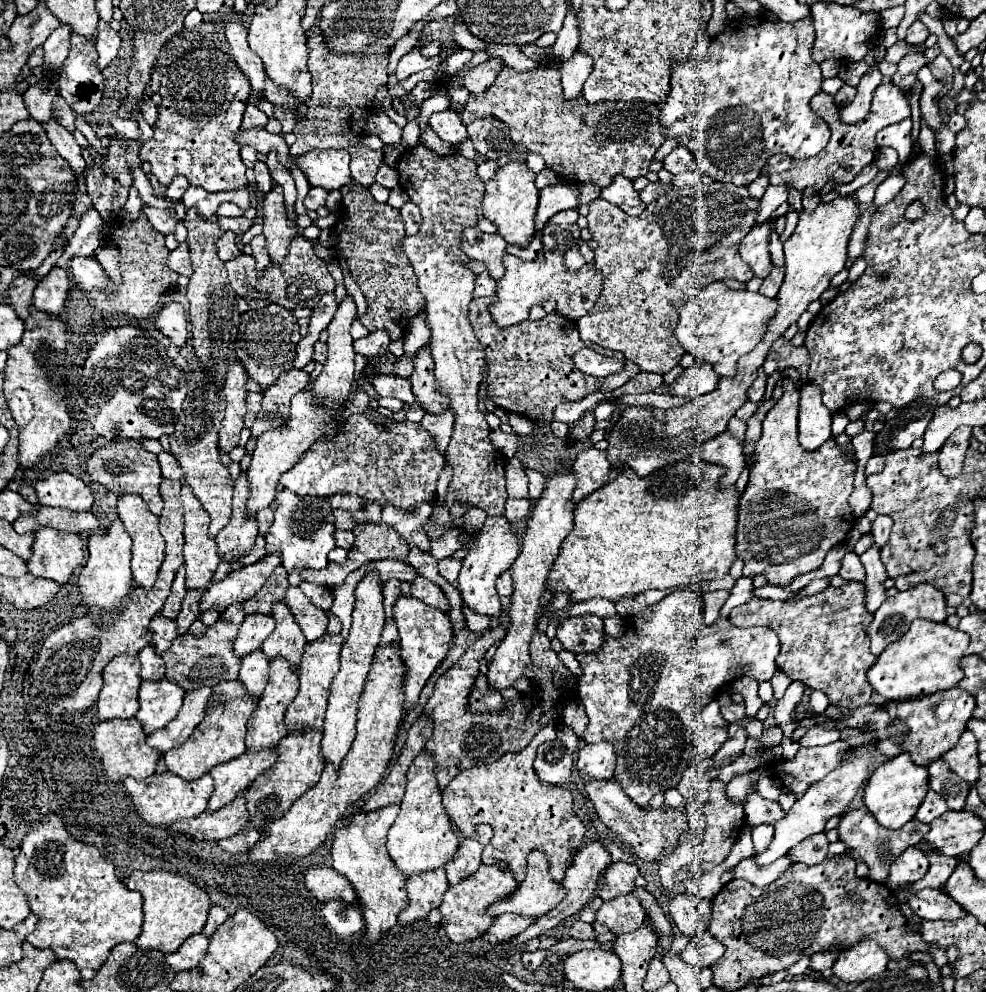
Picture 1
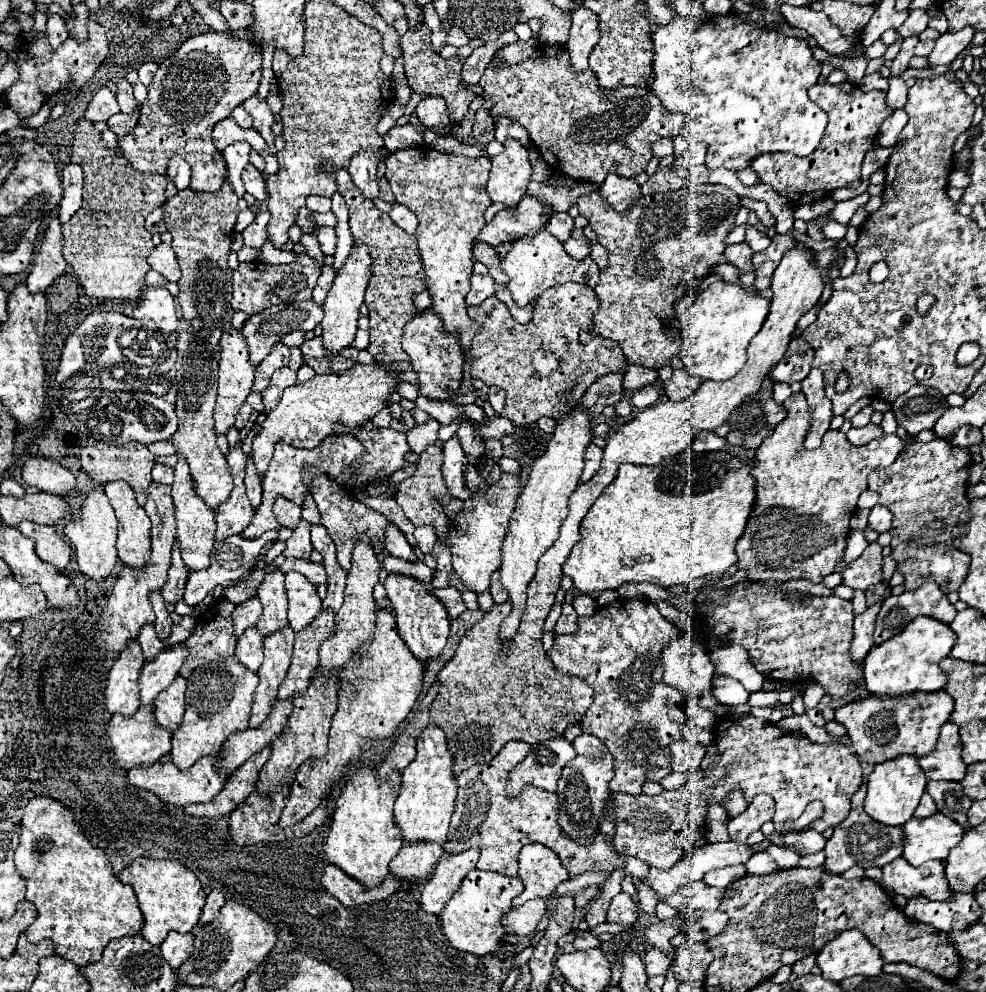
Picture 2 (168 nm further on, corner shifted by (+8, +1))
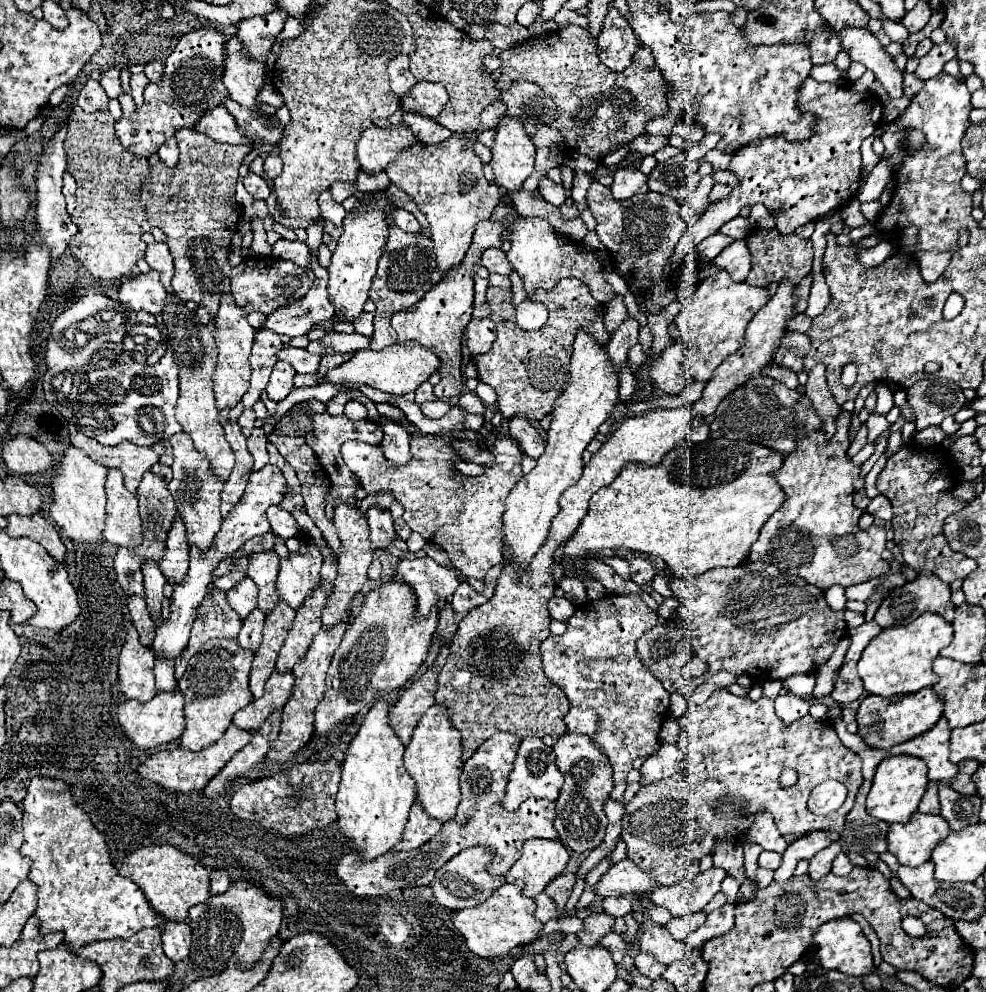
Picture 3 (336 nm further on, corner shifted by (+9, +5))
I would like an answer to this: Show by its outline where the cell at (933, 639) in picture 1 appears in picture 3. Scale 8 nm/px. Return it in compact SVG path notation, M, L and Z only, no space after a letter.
M934 613L920 615L908 625L882 629L882 633L868 643L858 661L858 673L864 681L864 689L872 695L892 697L932 687L934 683L938 683L938 675L932 673L932 663L938 657L940 649L952 641L952 637L952 625Z

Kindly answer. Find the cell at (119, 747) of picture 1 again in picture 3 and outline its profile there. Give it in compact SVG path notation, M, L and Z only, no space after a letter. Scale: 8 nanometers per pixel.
M170 691L170 693L156 693L150 701L140 703L140 701L126 701L122 711L116 715L116 721L126 735L128 741L132 741L138 749L154 749L164 743L176 741L182 731L184 731L184 711L182 711L184 699L180 691Z

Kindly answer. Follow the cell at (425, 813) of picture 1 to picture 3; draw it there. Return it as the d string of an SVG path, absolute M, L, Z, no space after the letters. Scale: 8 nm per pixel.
M432 705L422 715L420 723L412 733L412 739L404 751L404 767L416 781L416 801L432 819L438 819L440 823L450 821L460 803L460 787L458 787L458 775L462 771L460 755L462 755L460 733L446 717L444 707Z

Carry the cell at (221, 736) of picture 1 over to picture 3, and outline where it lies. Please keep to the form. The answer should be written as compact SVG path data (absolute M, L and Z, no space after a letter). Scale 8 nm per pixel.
M212 639L208 641L188 663L184 677L178 683L184 695L186 729L180 737L180 747L188 751L202 751L210 743L218 741L232 723L232 715L252 701L248 689L248 673L254 661L254 651L242 649L236 639Z

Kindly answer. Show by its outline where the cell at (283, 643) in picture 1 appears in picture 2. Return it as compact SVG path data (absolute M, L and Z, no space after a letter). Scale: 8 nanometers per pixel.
M279 555L275 557L275 573L267 573L261 585L257 587L257 597L261 599L263 605L263 615L257 623L261 635L269 635L271 631L277 631L279 627L287 627L287 595L285 595L285 575L281 573L285 557Z

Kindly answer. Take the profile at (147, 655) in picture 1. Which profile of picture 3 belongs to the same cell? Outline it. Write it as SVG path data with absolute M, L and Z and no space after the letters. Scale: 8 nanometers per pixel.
M136 595L130 597L128 599L128 609L130 609L130 615L132 615L134 627L138 629L140 643L150 647L152 641L154 641L154 623L150 619L150 613L148 613L148 607L146 607L144 597L136 597Z

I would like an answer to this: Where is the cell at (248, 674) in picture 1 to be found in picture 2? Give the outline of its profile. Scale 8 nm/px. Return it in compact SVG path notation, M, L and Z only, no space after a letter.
M249 627L243 633L243 637L239 637L235 655L247 669L251 669L251 671L259 669L259 665L263 661L263 635L259 633L257 627Z

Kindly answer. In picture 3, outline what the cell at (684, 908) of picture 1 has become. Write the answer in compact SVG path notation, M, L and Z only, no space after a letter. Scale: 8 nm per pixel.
M722 905L720 909L712 911L706 917L706 923L702 927L698 927L688 939L686 939L686 947L688 949L700 949L704 945L704 941L724 935L726 931L730 931L734 927L734 905Z

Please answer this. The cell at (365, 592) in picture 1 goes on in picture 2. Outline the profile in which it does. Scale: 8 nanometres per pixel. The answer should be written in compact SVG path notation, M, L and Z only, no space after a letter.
M359 535L353 547L353 563L347 573L343 605L335 613L333 633L319 647L319 661L325 663L323 673L337 675L343 663L347 663L347 659L353 659L353 651L357 651L363 643L367 643L367 639L371 639L373 627L375 627L375 609L377 609L375 599L373 599L373 587L379 581L379 571L381 571L381 565L373 553L371 541L365 535Z

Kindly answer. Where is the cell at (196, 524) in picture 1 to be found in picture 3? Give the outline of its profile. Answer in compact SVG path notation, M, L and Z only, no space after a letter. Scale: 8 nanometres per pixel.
M178 433L170 439L173 449L172 471L173 478L168 483L168 489L172 493L172 497L176 499L180 517L186 525L186 537L188 537L188 545L198 547L200 551L206 551L206 547L210 547L210 543L214 541L214 535L218 533L218 527L222 523L222 515L220 515L220 491L224 487L224 481L220 481L218 477L212 475L210 471L210 463L206 457L202 457L194 445L192 439L184 433Z

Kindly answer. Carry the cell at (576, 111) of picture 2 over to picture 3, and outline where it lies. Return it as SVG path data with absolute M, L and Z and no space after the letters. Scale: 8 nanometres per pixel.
M568 25L550 35L502 51L498 57L502 61L500 75L512 81L532 81L556 103L556 115L548 127L562 133L566 151L586 155L592 161L602 161L612 153L614 145L630 147L636 137L646 133L646 121L668 113L668 85L654 65L648 47L636 51L632 67L614 73L598 61L596 41L590 33L578 25Z

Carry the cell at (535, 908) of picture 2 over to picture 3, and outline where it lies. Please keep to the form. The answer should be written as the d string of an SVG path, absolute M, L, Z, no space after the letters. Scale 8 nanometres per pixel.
M540 893L540 895L534 897L534 901L536 901L534 915L536 915L538 921L546 923L546 921L550 921L550 919L556 917L556 907L554 907L554 901L550 897L546 897L544 893Z

